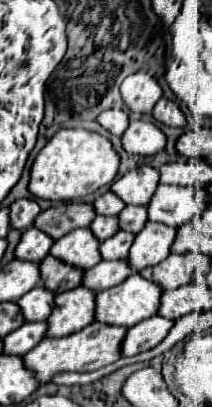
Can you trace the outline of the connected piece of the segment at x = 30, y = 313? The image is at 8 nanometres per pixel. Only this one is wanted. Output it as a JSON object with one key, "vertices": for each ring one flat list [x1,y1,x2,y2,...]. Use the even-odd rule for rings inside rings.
{"vertices":[[36,286,30,292,26,292,20,300,16,300,16,304,20,306,24,322,40,322,50,316,52,300,52,292,44,292,44,286]]}

